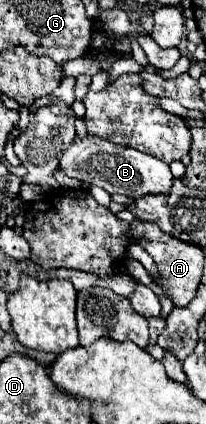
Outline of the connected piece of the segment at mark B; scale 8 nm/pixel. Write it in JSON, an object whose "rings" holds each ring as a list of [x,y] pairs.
{"rings":[[[75,134],[73,142],[59,158],[59,170],[65,172],[69,178],[101,186],[109,194],[125,194],[129,198],[141,198],[145,194],[167,194],[173,182],[169,164],[161,162],[159,158],[153,158],[149,154],[137,152],[121,144],[113,144],[105,138],[97,138],[91,134],[83,138]]]}

